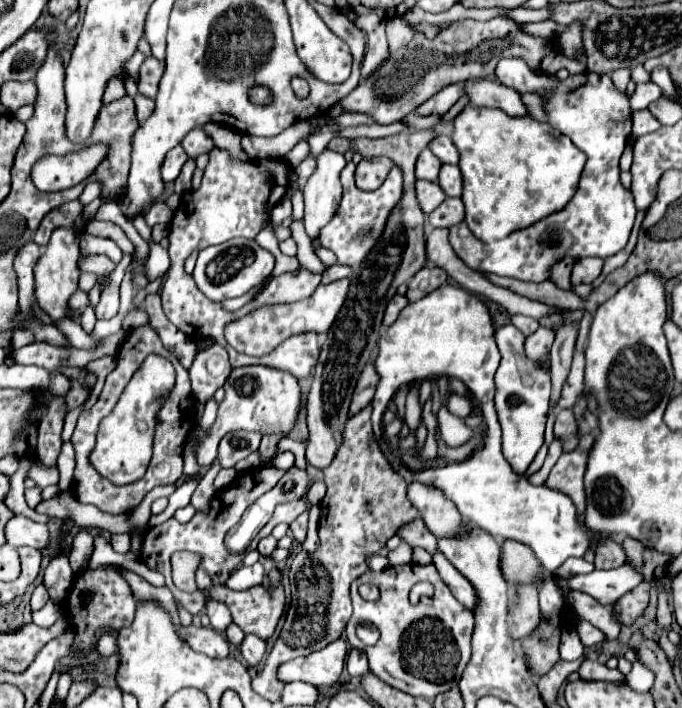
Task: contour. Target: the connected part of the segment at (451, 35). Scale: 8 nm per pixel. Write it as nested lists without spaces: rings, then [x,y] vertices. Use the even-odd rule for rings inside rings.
[[[497,16],[485,22],[465,20],[449,24],[435,40],[427,40],[423,34],[413,32],[401,18],[389,18],[389,60],[371,78],[363,80],[351,94],[347,94],[341,104],[349,112],[365,112],[375,120],[393,120],[389,114],[397,114],[397,120],[401,120],[449,84],[493,76],[501,58],[519,56],[535,70],[551,52],[551,46],[541,46],[541,38],[525,34],[521,26],[523,24],[507,16]]]

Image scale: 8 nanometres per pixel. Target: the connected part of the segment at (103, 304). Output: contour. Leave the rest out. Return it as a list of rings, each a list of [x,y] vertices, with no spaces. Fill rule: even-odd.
[[[124,254],[121,264],[118,264],[113,272],[99,276],[99,282],[103,284],[103,288],[101,288],[101,300],[95,306],[97,318],[113,318],[119,312],[119,284],[131,261],[131,256]]]

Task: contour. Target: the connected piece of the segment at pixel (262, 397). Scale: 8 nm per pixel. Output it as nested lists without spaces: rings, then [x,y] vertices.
[[[241,366],[233,368],[227,382],[225,382],[225,398],[219,404],[217,420],[209,428],[209,432],[203,432],[201,428],[195,428],[189,438],[195,438],[197,450],[195,458],[199,466],[211,466],[215,460],[213,450],[217,450],[219,440],[233,430],[255,430],[261,434],[273,434],[273,432],[285,432],[293,428],[293,422],[299,412],[299,384],[297,380],[283,370],[267,368],[267,366]]]

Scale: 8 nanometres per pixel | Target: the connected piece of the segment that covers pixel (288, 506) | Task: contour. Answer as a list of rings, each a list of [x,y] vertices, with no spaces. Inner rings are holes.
[[[285,502],[285,504],[279,504],[279,506],[275,508],[273,518],[271,518],[271,520],[261,528],[261,532],[251,540],[249,550],[257,548],[259,540],[261,540],[261,538],[265,538],[265,536],[269,536],[269,534],[271,534],[271,530],[273,530],[277,524],[281,524],[281,522],[291,524],[291,522],[293,522],[293,520],[295,520],[303,510],[305,510],[305,502]]]

